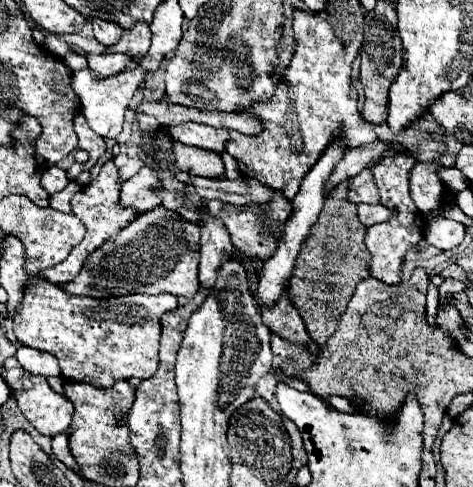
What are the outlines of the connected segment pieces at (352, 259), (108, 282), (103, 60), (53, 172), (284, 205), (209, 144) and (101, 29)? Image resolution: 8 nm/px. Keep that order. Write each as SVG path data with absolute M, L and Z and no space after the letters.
M349 181L339 183L325 197L325 205L307 241L303 243L289 283L289 299L293 301L293 307L301 313L311 341L321 349L325 347L327 339L337 331L341 313L347 309L355 285L361 279L369 277L371 255L363 243L367 229L357 219L357 205L347 203L347 185Z
M157 207L149 213L143 213L133 223L129 223L113 241L105 241L95 249L81 273L63 285L71 295L87 297L123 297L131 293L171 293L175 297L195 297L199 291L197 265L199 265L199 227L183 219L181 215Z
M107 53L107 55L87 55L89 61L89 69L95 77L111 77L115 73L119 73L125 65L131 63L129 55L123 53Z
M57 165L47 167L47 169L43 171L43 175L41 175L41 185L43 185L43 189L45 189L49 195L63 191L63 189L67 187L67 183L69 183L69 181L67 181L65 171L59 169Z
M275 191L273 199L263 205L235 207L235 205L221 203L221 201L205 201L205 207L213 217L217 217L225 223L225 227L231 231L229 235L231 235L235 247L239 247L247 257L257 257L261 261L269 259L275 253L277 243L283 233L283 225L291 215L291 201L281 191Z
M199 123L175 125L175 127L169 127L169 133L175 141L179 141L183 145L201 147L201 149L215 151L215 153L223 153L225 143L229 141L229 131L227 129L215 129L215 127L199 125Z
M99 19L93 21L93 35L105 47L115 45L121 39L121 33L123 33L123 29L117 29L117 25L113 25L113 23L99 21Z

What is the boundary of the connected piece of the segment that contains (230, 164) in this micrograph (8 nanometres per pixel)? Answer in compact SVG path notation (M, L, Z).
M221 155L221 159L225 163L225 175L227 175L227 179L237 179L241 175L237 161L231 155Z

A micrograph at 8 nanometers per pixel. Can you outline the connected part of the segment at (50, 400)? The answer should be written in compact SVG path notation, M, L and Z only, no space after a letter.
M15 357L5 359L3 369L1 369L1 375L3 375L5 383L9 385L13 397L17 399L17 405L19 405L21 413L29 419L29 423L31 423L39 433L43 433L43 435L47 435L47 437L55 437L55 435L65 433L65 431L69 429L69 425L71 425L71 415L73 415L73 403L71 403L65 395L55 393L55 391L49 387L49 383L47 383L45 377L27 373L27 371L17 363Z

